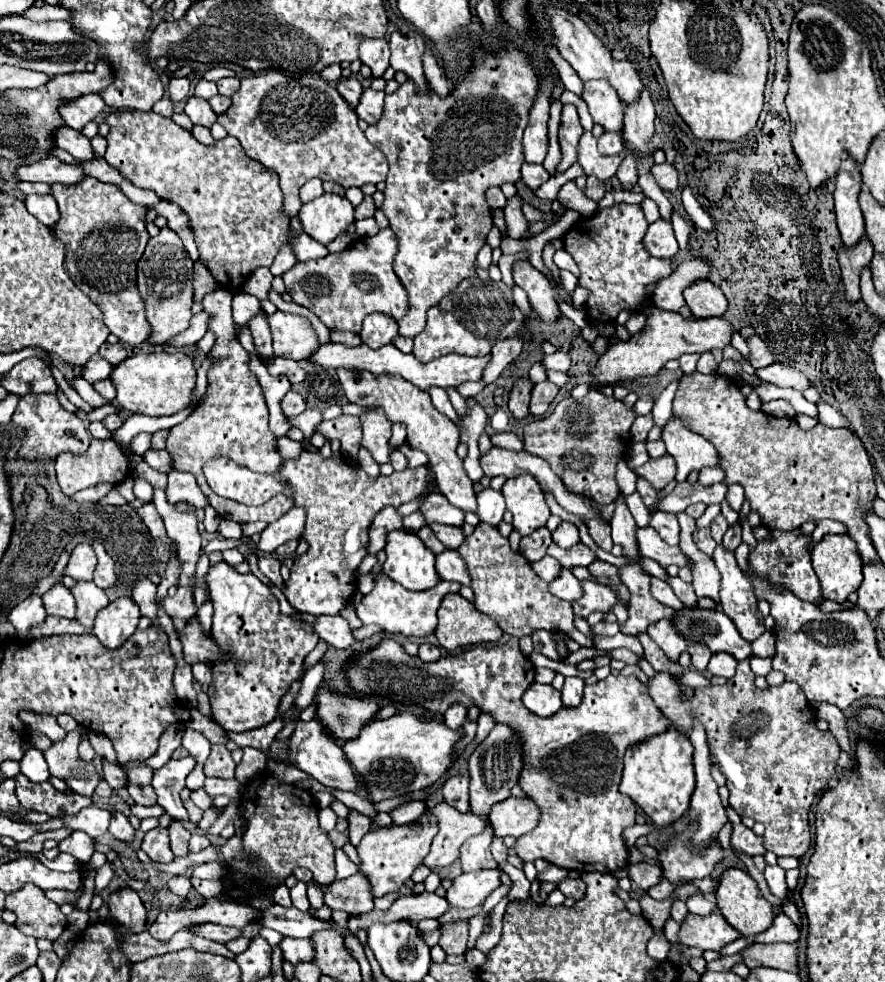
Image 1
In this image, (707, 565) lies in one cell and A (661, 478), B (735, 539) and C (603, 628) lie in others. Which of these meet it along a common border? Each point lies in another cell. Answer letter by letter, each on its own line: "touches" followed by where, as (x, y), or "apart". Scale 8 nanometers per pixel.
A: apart
B: apart
C: apart

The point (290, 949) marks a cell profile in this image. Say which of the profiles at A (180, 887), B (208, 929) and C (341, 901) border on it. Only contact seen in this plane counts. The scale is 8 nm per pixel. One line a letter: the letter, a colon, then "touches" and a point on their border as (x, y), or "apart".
A: apart
B: apart
C: apart

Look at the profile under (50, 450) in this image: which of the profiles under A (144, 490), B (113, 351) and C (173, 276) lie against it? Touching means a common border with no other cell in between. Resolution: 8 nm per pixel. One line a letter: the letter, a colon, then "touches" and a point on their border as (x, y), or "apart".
A: apart
B: apart
C: apart

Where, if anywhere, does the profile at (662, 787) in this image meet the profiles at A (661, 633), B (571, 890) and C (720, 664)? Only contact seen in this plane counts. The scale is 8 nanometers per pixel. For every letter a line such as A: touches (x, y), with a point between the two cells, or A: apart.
A: apart
B: apart
C: apart

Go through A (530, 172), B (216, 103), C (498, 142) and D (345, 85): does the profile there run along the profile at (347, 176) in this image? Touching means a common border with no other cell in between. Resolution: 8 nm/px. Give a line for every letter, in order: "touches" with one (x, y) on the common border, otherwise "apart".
A: apart
B: touches (227, 109)
C: touches (381, 152)
D: touches (343, 97)

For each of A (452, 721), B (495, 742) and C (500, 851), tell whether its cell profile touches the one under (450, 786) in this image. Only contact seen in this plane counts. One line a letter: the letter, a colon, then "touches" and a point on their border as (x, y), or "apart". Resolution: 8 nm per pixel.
A: apart
B: touches (468, 794)
C: apart

